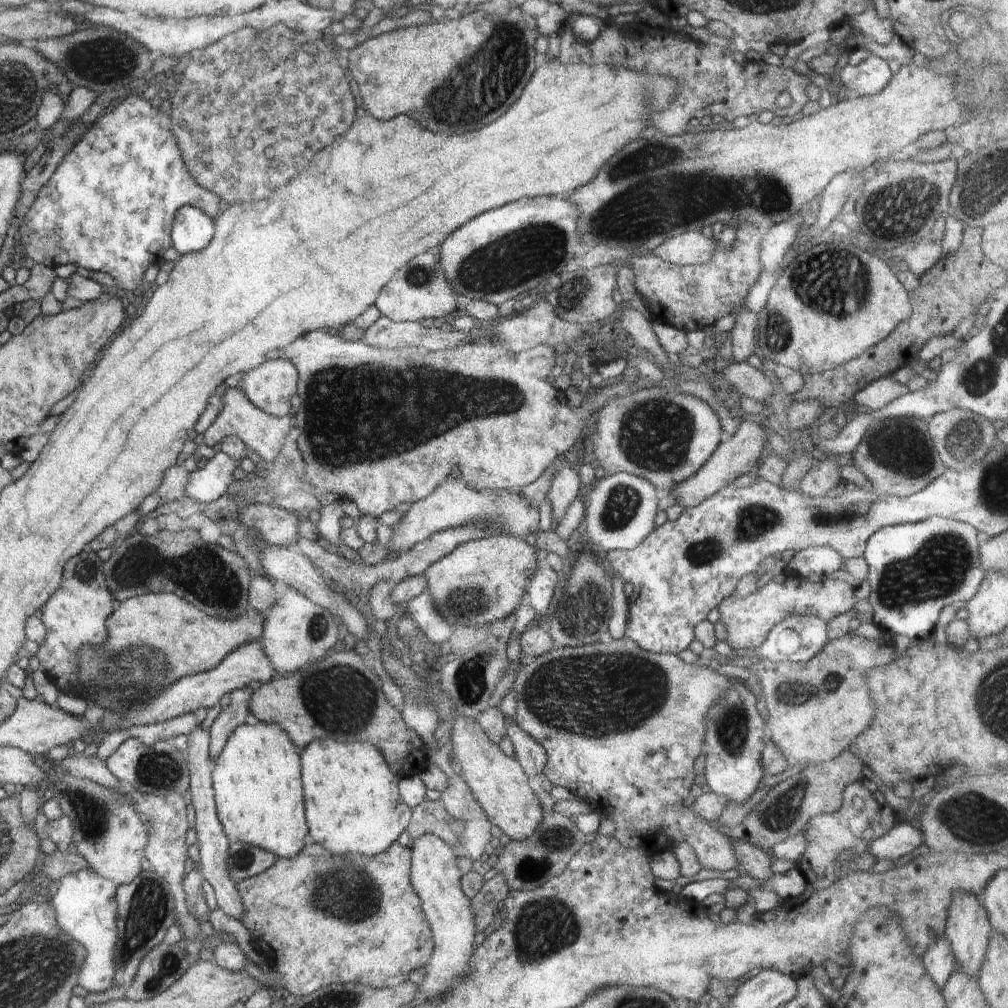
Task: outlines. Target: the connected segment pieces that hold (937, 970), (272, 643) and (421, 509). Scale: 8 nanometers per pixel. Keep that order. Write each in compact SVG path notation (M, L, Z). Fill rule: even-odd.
M942 936L934 944L930 944L922 958L926 972L940 989L944 988L952 973L958 970L956 958L952 954L952 946L946 936Z
M287 587L285 594L281 598L276 599L274 606L265 614L264 629L261 634L264 654L268 656L268 660L270 660L270 664L274 666L276 672L297 671L308 663L318 661L319 658L326 654L327 650L336 644L338 641L338 624L336 616L330 610L310 602L310 599L306 598L298 590Z
M450 474L444 482L440 482L434 488L434 492L430 496L417 500L410 506L410 510L404 513L404 518L400 520L400 524L393 528L394 534L391 535L392 538L388 544L382 544L376 540L372 544L365 543L357 552L358 556L362 558L362 563L375 565L384 559L391 558L392 554L406 553L415 543L426 540L438 531L448 530L454 526L464 526L470 522L474 522L474 524L480 522L480 524L486 524L490 528L496 528L498 532L502 530L509 535L526 537L539 528L540 513L538 510L539 508L532 506L524 496L516 494L516 491L508 489L488 490L488 488L476 490L476 488L470 488L460 476L452 478L452 474Z

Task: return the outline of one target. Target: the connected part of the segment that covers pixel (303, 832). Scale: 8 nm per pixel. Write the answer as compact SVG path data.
M247 721L238 726L226 741L211 772L213 796L218 818L229 841L258 846L280 858L294 858L309 841L301 780L300 751L286 730L278 724Z

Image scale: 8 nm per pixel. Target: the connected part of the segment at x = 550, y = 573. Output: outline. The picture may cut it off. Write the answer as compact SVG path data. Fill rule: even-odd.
M545 562L540 564L528 584L525 603L532 606L535 614L544 616L548 610L548 604L554 596L554 588L558 584L558 573Z

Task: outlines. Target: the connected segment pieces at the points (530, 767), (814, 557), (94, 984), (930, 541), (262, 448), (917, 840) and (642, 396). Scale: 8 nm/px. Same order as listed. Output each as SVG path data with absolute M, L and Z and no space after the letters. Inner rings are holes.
M511 722L507 725L507 735L514 746L514 757L524 774L528 778L541 776L548 758L542 744L538 744L526 730Z
M810 547L797 551L788 561L787 571L800 577L807 578L809 574L816 574L823 579L834 574L845 560L836 550L828 547Z
M91 869L76 870L62 876L56 895L51 899L56 912L56 922L70 938L74 938L86 950L86 958L80 970L80 986L90 992L104 992L114 980L114 944L118 936L117 885L102 878Z
M933 515L918 522L902 522L880 529L868 538L864 549L864 560L869 566L869 601L873 608L873 623L892 636L908 636L909 642L932 635L938 616L944 606L953 602L968 602L978 592L985 578L980 566L977 540L978 530L969 523L960 522L946 515Z
M224 386L220 389L222 408L218 418L212 422L208 430L203 432L203 444L211 447L219 447L221 440L226 436L238 436L247 446L249 452L256 452L260 458L266 460L271 466L272 462L278 460L282 446L286 444L286 436L293 430L293 419L291 415L282 417L272 416L256 408L245 392L238 387Z
M915 821L896 823L886 834L877 838L870 846L874 862L894 862L909 854L923 842L922 832Z
M650 385L640 386L640 390L634 390L630 396L606 402L593 420L596 421L596 430L591 433L588 450L593 451L595 459L600 462L600 475L627 472L648 480L660 494L669 494L680 482L693 477L718 448L722 432L719 418L706 402L690 394L650 388Z

